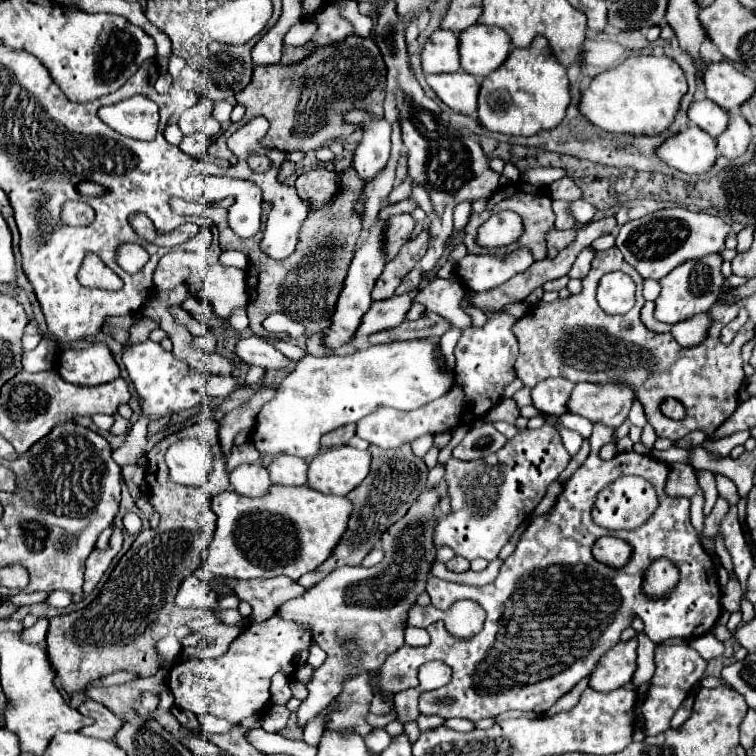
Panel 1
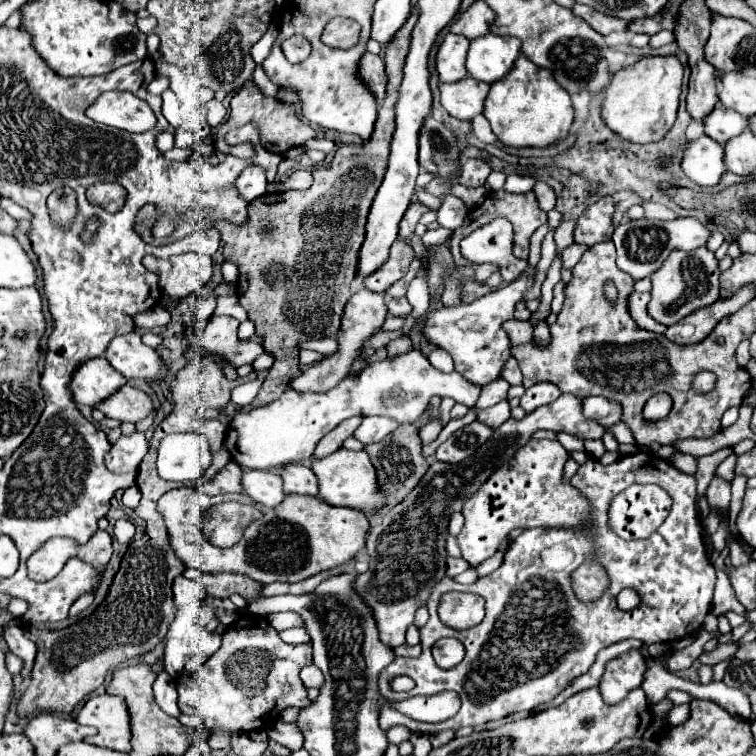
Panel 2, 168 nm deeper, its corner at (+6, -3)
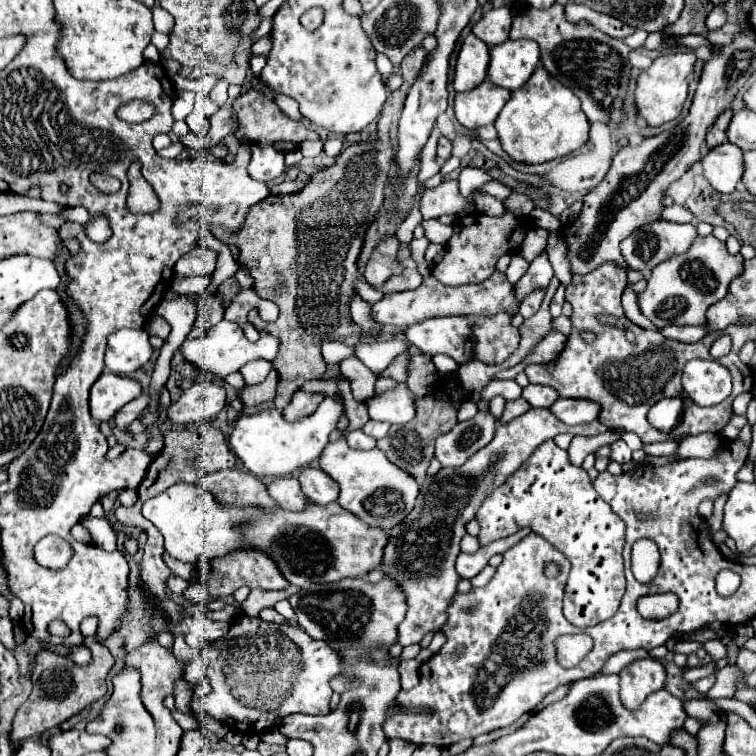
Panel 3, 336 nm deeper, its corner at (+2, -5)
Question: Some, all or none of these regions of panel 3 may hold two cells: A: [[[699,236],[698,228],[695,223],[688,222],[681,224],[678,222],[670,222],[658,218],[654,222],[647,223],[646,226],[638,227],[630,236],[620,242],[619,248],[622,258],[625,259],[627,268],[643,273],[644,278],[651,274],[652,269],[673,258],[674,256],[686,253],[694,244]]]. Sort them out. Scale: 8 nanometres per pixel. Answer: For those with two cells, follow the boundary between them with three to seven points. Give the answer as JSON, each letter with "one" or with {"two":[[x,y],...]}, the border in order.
{"A":"one"}

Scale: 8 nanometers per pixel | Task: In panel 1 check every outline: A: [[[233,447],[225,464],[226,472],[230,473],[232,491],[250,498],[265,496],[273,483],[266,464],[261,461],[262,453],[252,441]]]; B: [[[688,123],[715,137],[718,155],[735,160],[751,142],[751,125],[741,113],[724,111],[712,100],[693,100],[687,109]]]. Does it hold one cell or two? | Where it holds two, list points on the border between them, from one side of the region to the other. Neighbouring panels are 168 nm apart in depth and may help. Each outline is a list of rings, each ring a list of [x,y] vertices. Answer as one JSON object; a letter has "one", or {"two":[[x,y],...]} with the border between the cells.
{"A":{"two":[[261,461],[242,463],[229,472]]},"B":{"two":[[727,111],[727,121],[724,128],[714,136]]}}

